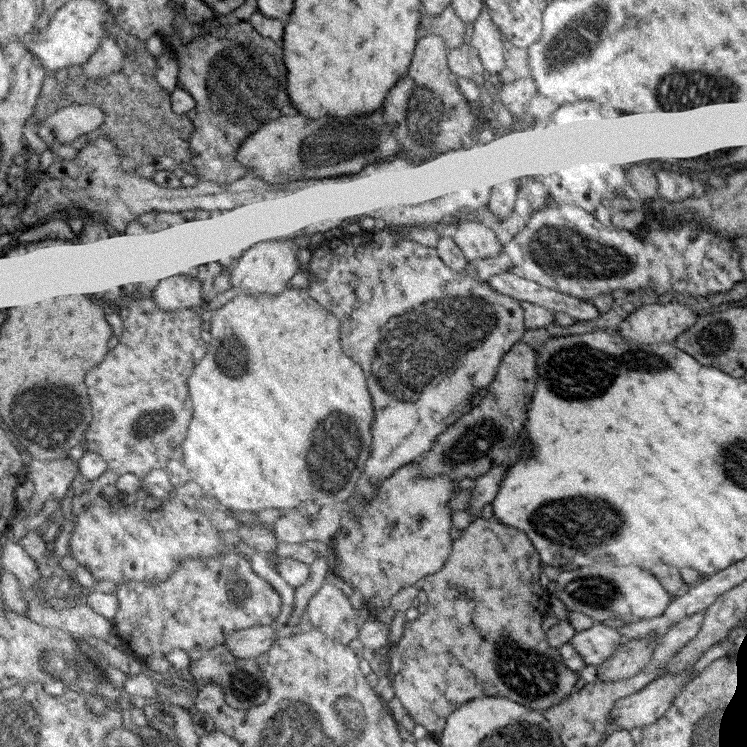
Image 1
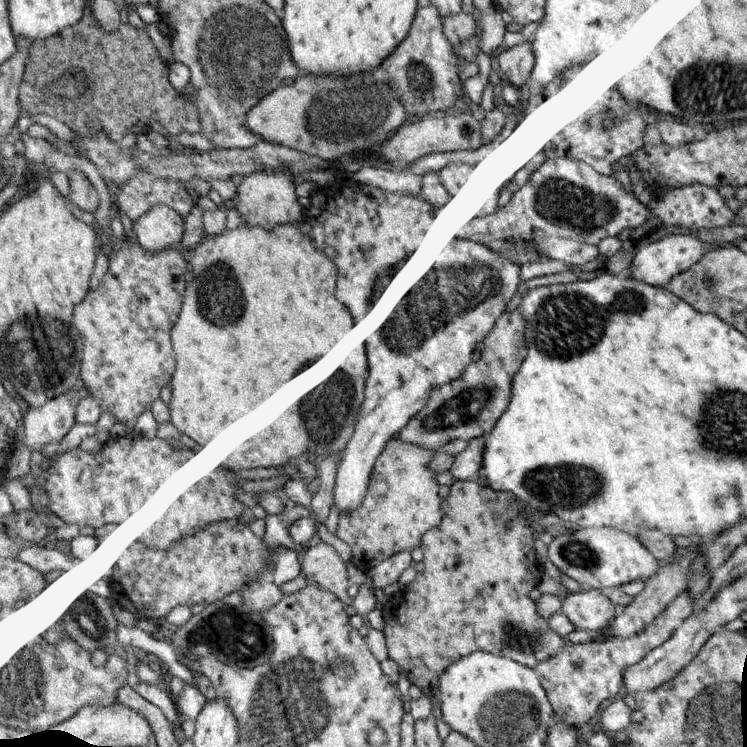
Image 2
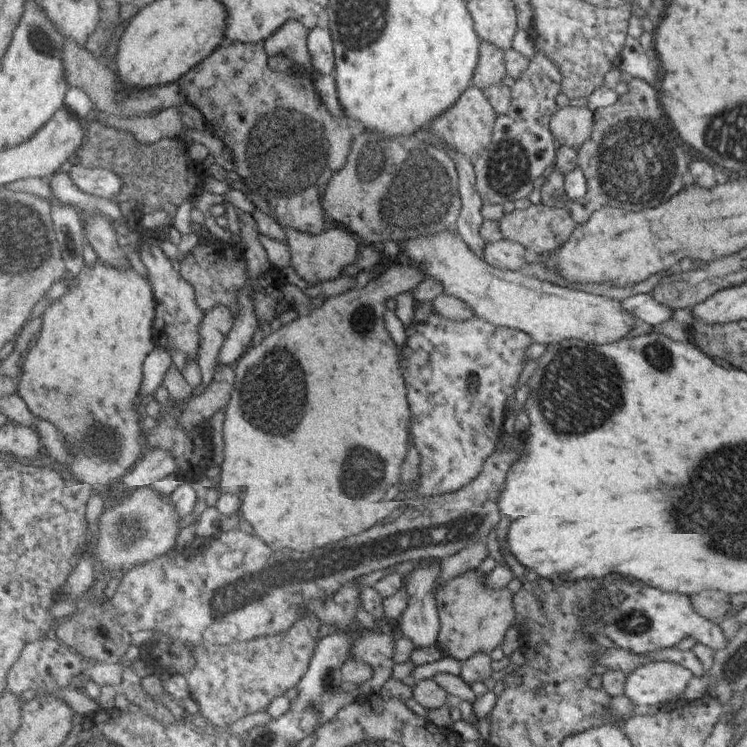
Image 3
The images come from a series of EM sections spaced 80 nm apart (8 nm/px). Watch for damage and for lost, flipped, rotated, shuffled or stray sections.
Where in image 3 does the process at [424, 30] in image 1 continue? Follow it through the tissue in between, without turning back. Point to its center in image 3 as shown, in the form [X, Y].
[491, 71]

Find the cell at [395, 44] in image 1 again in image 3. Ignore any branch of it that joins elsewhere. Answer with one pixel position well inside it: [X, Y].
[406, 46]

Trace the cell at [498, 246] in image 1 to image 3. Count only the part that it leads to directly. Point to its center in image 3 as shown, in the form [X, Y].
[505, 254]

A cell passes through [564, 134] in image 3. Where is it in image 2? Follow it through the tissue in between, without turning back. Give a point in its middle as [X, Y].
[516, 64]

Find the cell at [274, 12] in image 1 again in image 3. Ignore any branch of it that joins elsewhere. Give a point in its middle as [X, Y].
[322, 46]

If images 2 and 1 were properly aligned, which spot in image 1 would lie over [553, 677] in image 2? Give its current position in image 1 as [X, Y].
[557, 713]

